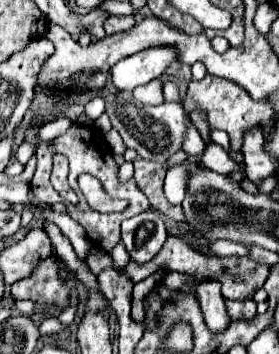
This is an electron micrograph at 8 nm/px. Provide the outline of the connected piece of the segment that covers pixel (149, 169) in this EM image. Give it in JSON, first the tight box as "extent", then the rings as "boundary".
{"extent":[133,159,183,221],"boundary":[[[137,159],[137,161],[133,161],[133,165],[135,165],[135,179],[137,179],[139,187],[143,189],[143,193],[147,195],[151,207],[155,211],[171,217],[173,221],[183,221],[181,205],[171,207],[163,195],[163,179],[165,179],[167,169],[155,161],[145,161],[145,159]]]}

